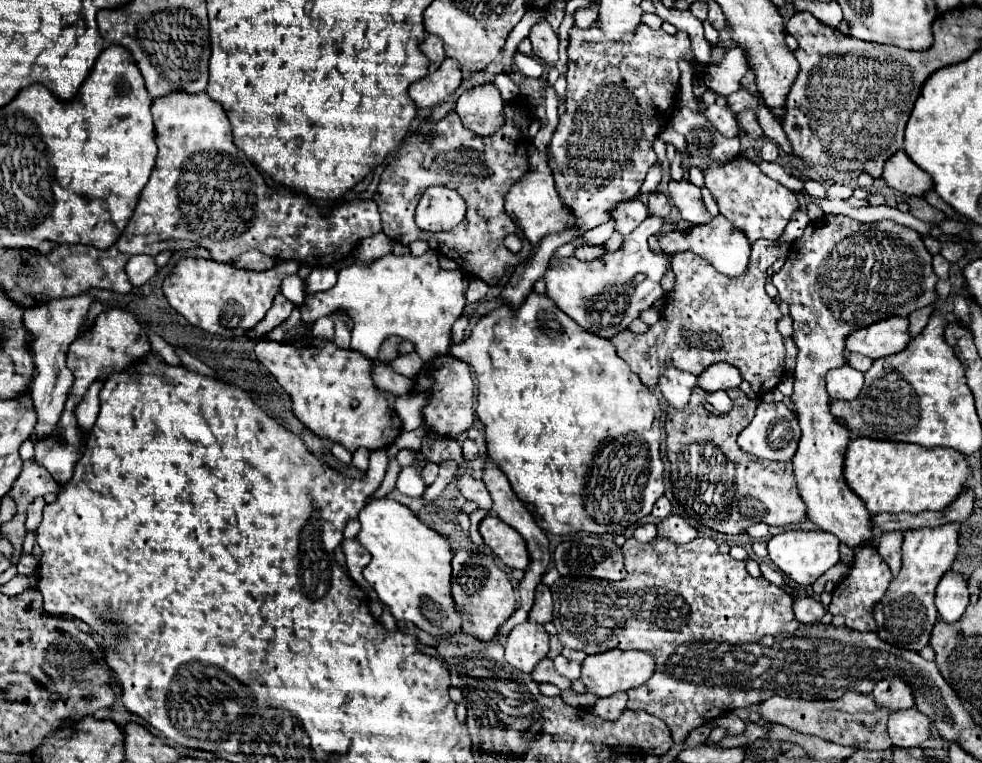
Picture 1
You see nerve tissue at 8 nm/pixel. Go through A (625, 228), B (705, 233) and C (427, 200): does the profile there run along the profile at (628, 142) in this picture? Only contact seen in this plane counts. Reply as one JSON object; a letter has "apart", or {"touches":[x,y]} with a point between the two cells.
{"A":{"touches":[618,203]},"B":"apart","C":"apart"}

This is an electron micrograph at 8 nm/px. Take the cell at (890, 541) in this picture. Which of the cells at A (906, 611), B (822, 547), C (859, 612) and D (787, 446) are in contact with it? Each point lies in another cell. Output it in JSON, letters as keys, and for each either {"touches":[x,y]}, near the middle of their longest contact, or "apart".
{"A":{"touches":[901,556]},"B":"apart","C":{"touches":[884,562]},"D":"apart"}

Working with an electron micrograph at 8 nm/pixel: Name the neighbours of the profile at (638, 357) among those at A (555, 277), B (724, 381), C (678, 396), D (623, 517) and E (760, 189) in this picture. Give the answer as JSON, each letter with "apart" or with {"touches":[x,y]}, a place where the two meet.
{"A":{"touches":[618,333]},"B":{"touches":[724,362]},"C":{"touches":[676,368]},"D":{"touches":[630,367]},"E":{"touches":[763,238]}}

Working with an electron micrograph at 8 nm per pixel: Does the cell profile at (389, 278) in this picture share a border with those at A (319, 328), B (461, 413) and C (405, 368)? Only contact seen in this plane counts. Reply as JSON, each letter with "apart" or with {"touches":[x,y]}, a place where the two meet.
{"A":{"touches":[319,318]},"B":{"touches":[436,356]},"C":{"touches":[419,356]}}

